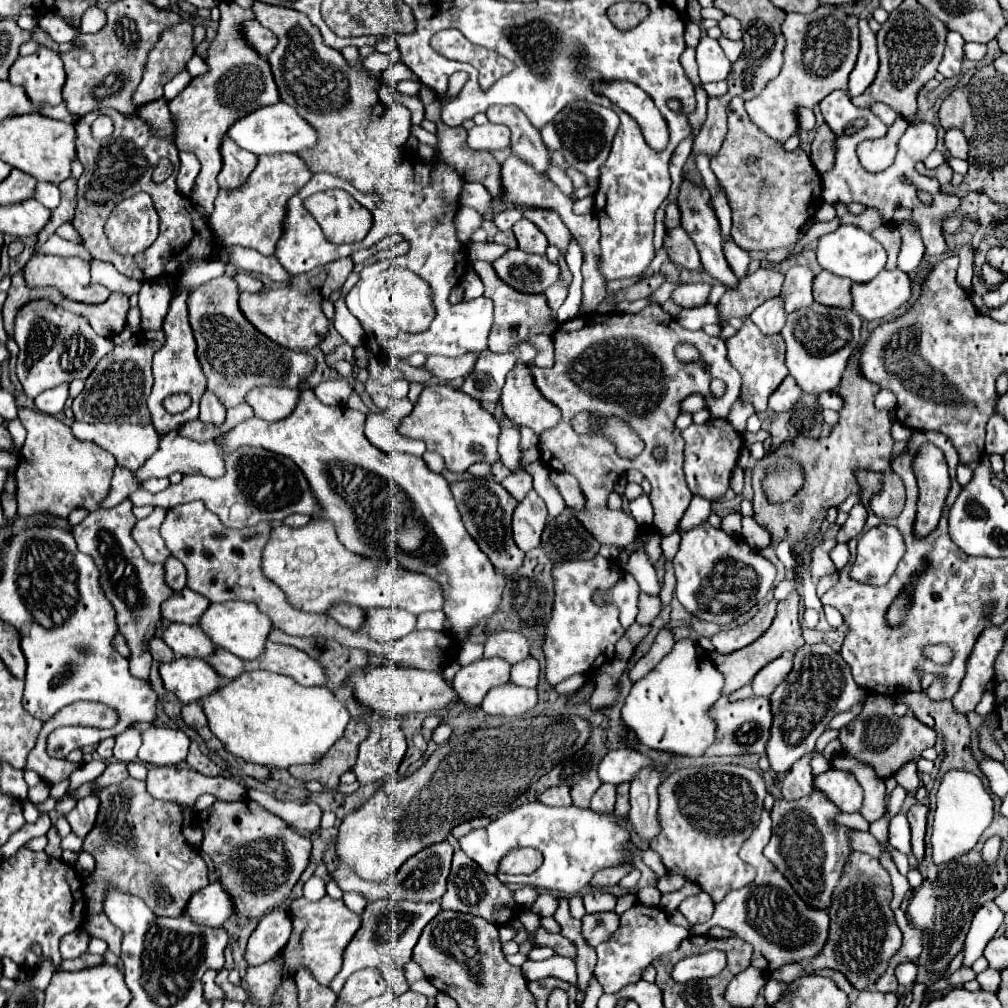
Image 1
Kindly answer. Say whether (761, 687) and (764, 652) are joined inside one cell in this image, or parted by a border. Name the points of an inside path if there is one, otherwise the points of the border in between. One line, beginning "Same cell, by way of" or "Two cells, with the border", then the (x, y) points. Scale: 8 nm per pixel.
Two cells, with the border (751, 683), (755, 674), (762, 670), (763, 666), (766, 666), (769, 662), (776, 660), (784, 654), (793, 656)

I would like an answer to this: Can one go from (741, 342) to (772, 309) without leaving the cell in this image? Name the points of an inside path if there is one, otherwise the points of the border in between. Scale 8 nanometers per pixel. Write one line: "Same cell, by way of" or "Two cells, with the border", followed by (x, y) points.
Two cells, with the border (749, 317), (753, 321), (753, 324), (756, 324), (757, 328), (759, 328), (759, 330), (761, 330), (761, 332), (764, 335), (773, 335), (781, 333)

